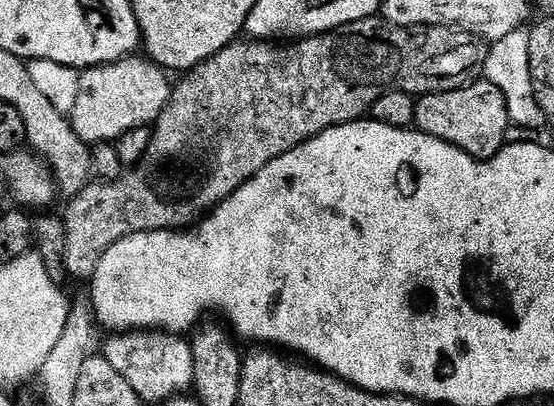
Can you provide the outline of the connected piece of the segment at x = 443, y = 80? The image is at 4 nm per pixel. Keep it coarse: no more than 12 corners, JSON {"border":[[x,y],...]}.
{"border":[[374,16],[238,40],[172,87],[147,152],[68,203],[65,268],[180,230],[387,92],[487,46]]}

